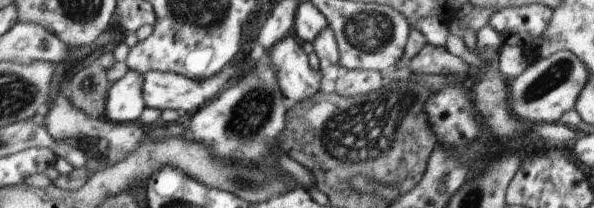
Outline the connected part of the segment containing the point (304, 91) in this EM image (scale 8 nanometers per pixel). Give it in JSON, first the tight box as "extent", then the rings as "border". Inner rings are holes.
{"extent":[269,34,322,105],"border":[[[287,34],[269,50],[269,58],[276,70],[279,88],[290,105],[301,104],[305,98],[320,92],[322,74],[310,65],[302,43]]]}

